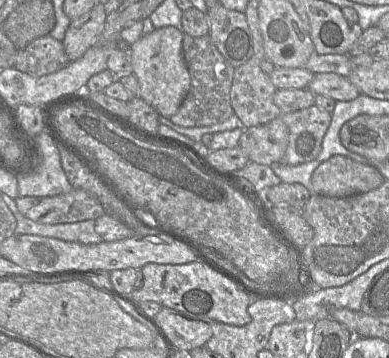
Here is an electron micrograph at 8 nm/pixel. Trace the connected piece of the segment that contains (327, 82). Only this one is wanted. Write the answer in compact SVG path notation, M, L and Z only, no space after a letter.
M316 73L307 89L314 95L324 95L335 101L351 101L360 95L347 77L334 73Z

